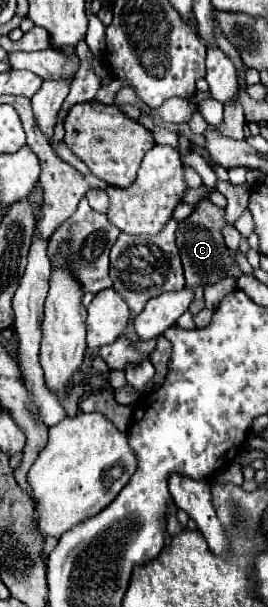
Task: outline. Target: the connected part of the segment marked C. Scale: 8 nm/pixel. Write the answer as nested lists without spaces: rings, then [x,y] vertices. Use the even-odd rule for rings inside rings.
[[[202,199],[196,205],[194,213],[186,221],[178,223],[176,243],[178,243],[182,265],[184,265],[186,287],[192,287],[192,291],[194,291],[194,299],[190,303],[190,313],[198,313],[198,311],[204,309],[204,287],[214,285],[220,279],[228,277],[232,273],[232,269],[236,267],[234,253],[228,251],[228,247],[224,243],[224,237],[222,237],[224,227],[226,227],[224,209],[212,205],[208,199]]]

